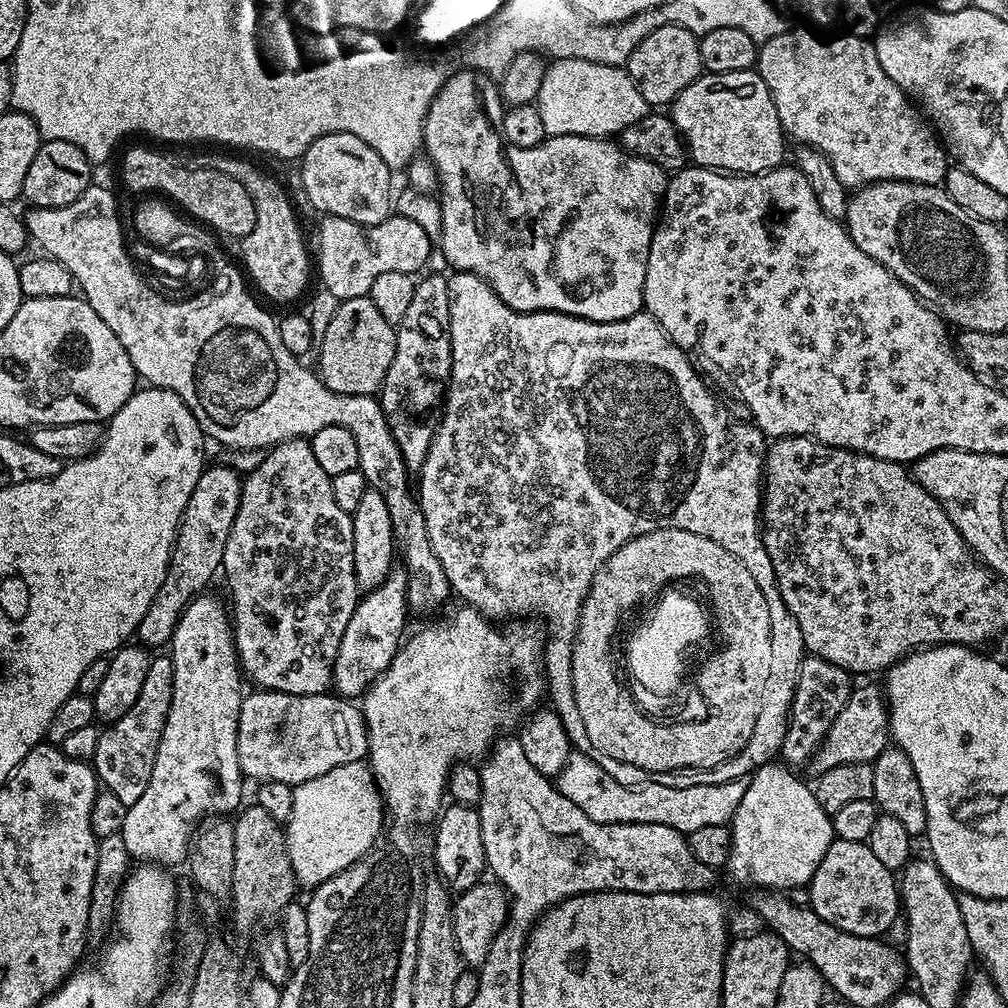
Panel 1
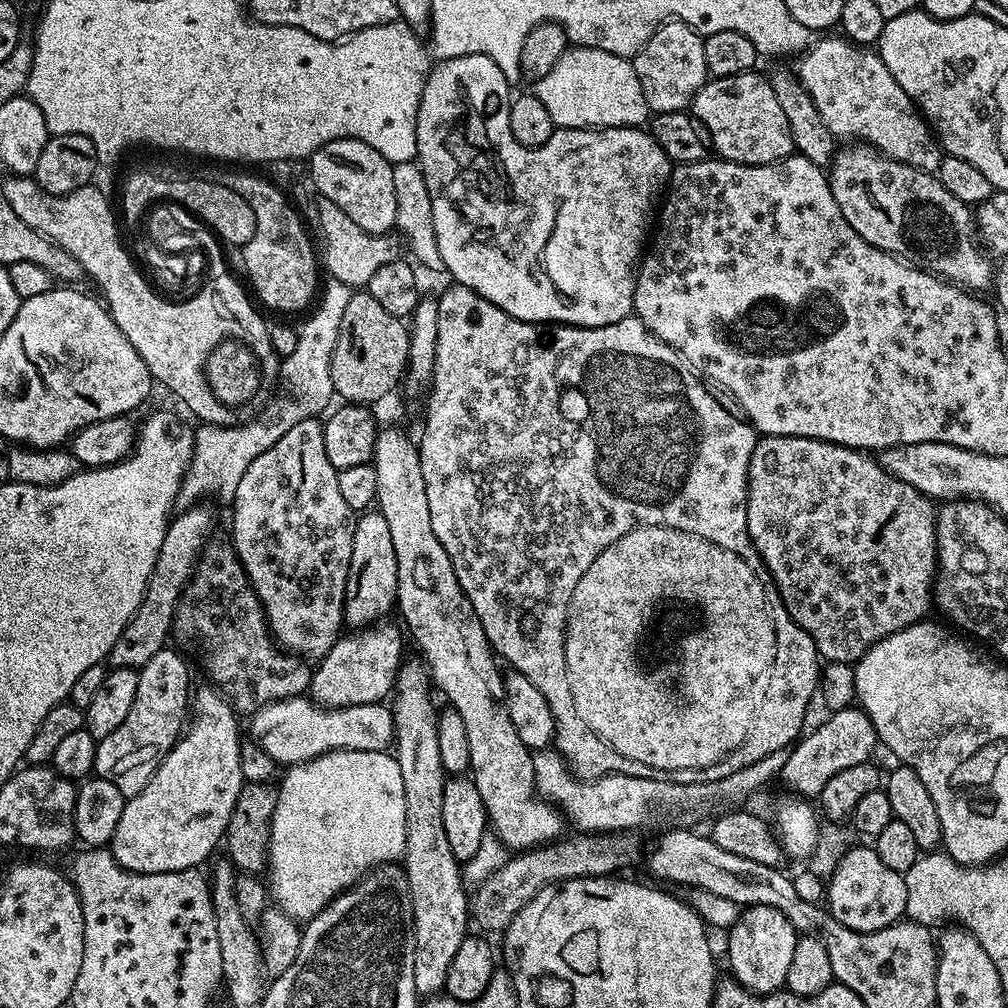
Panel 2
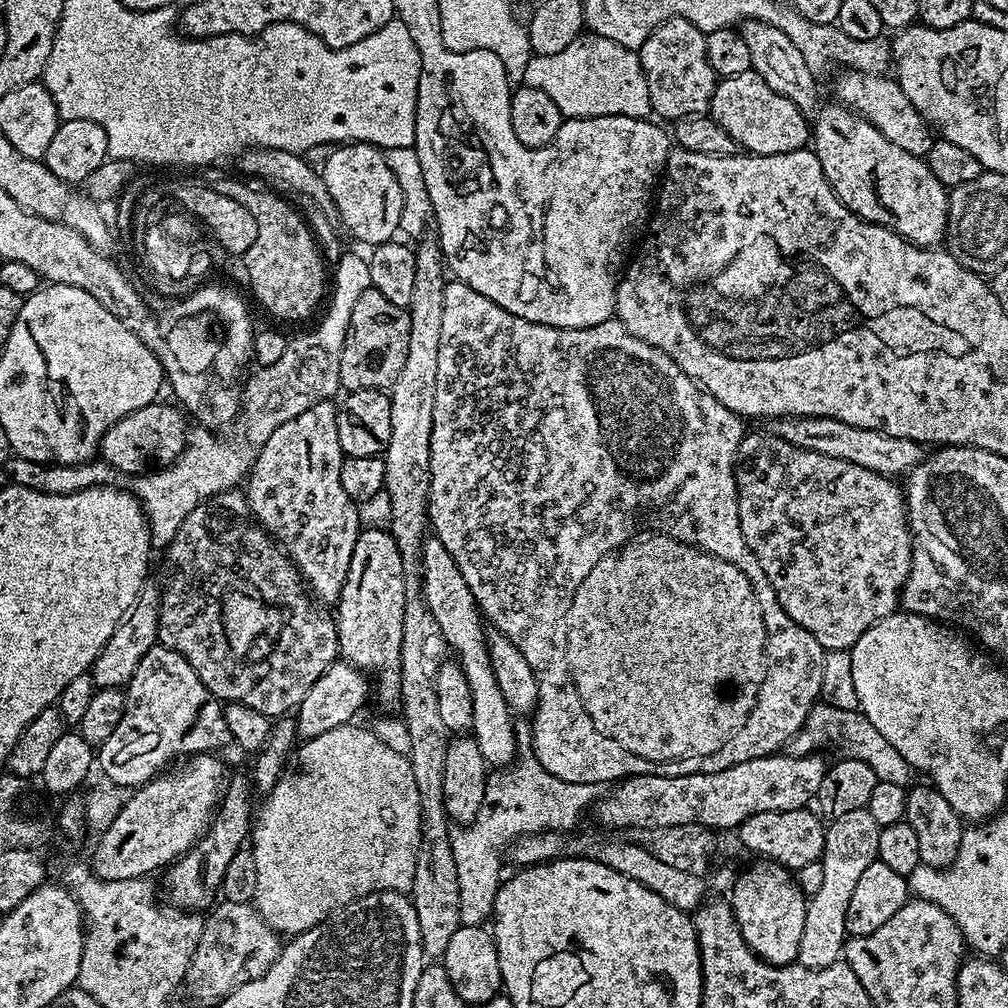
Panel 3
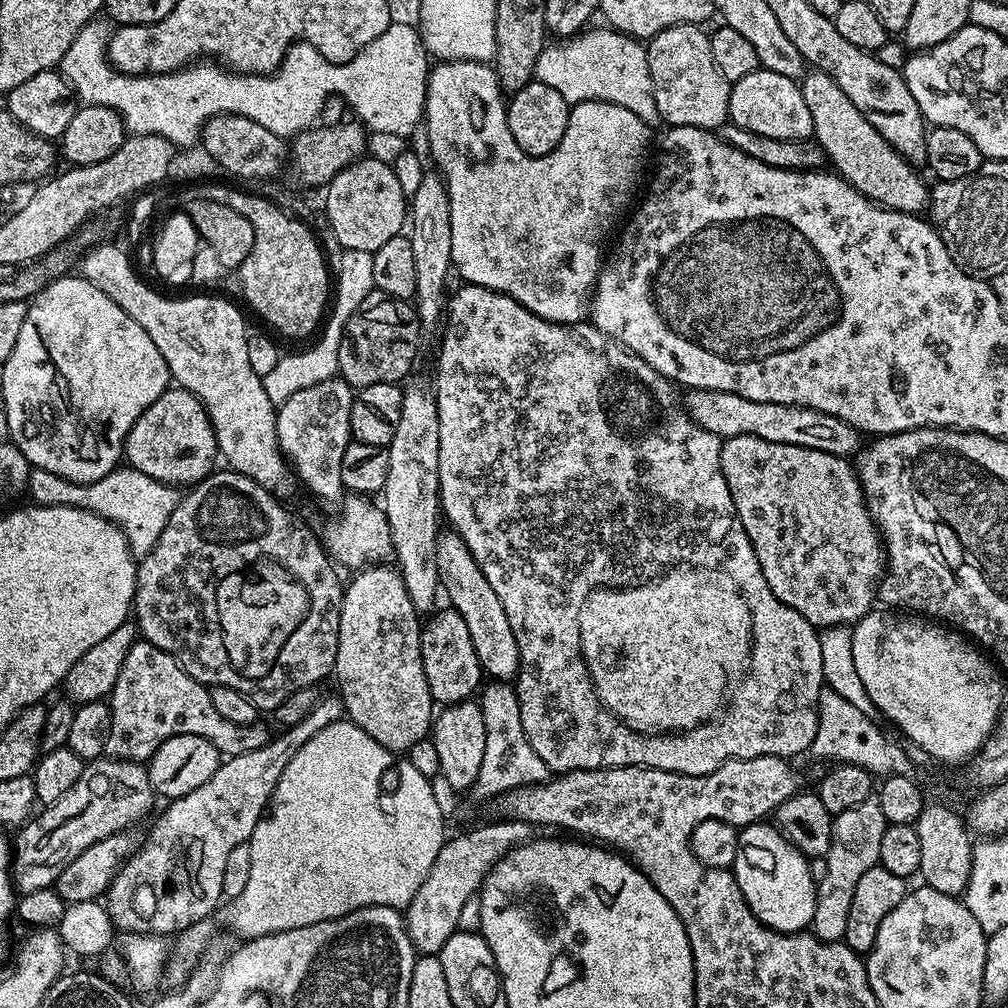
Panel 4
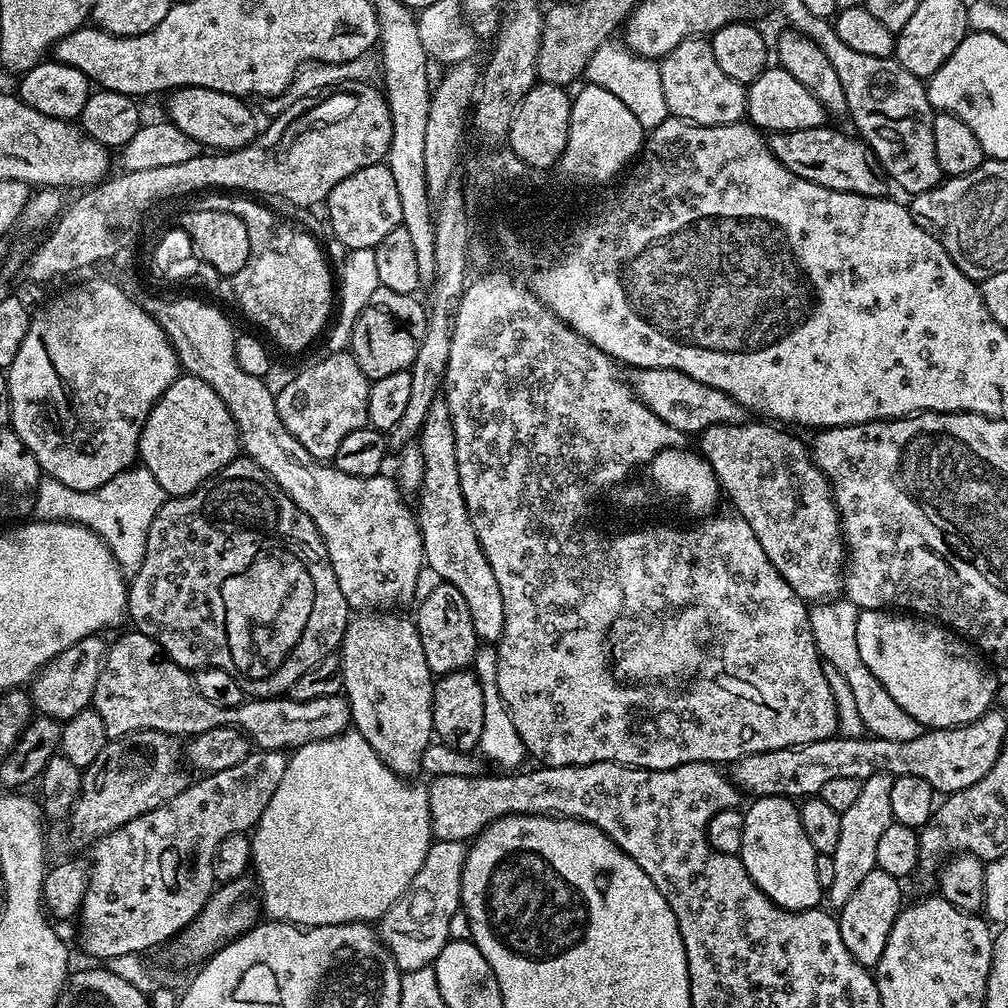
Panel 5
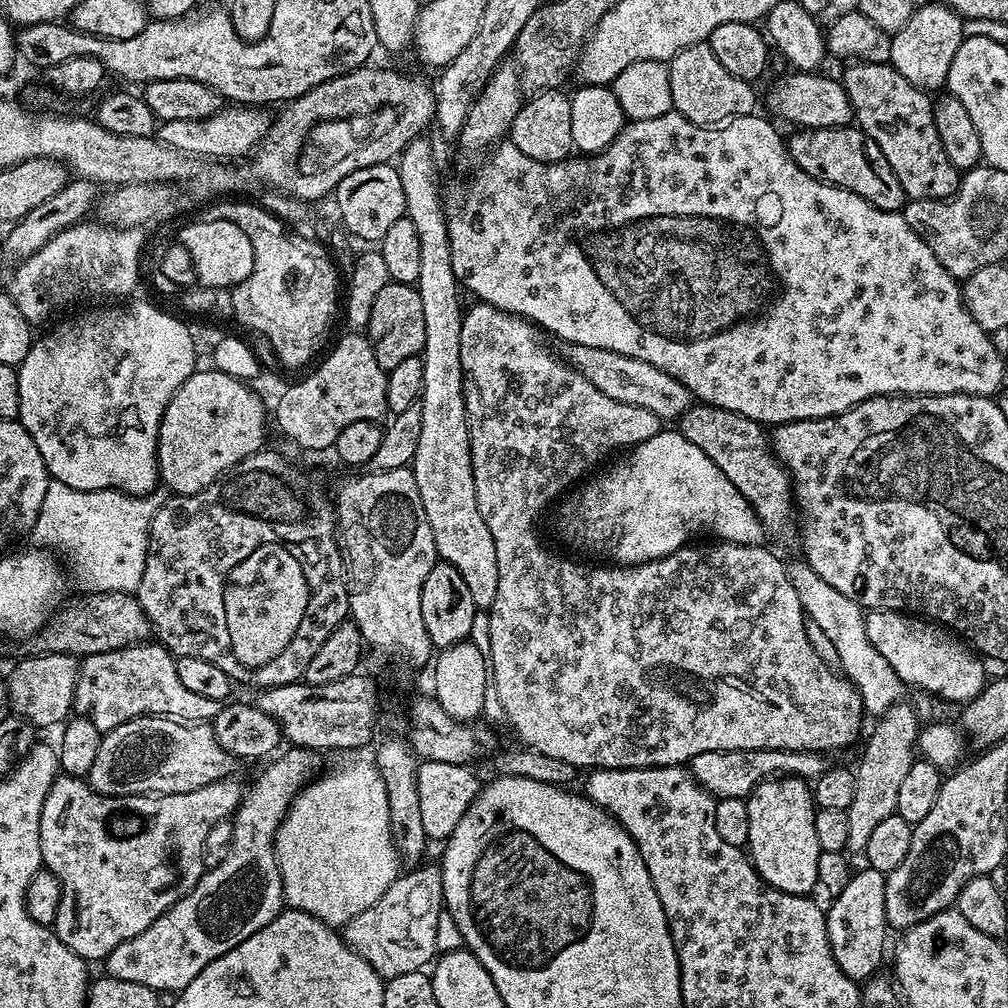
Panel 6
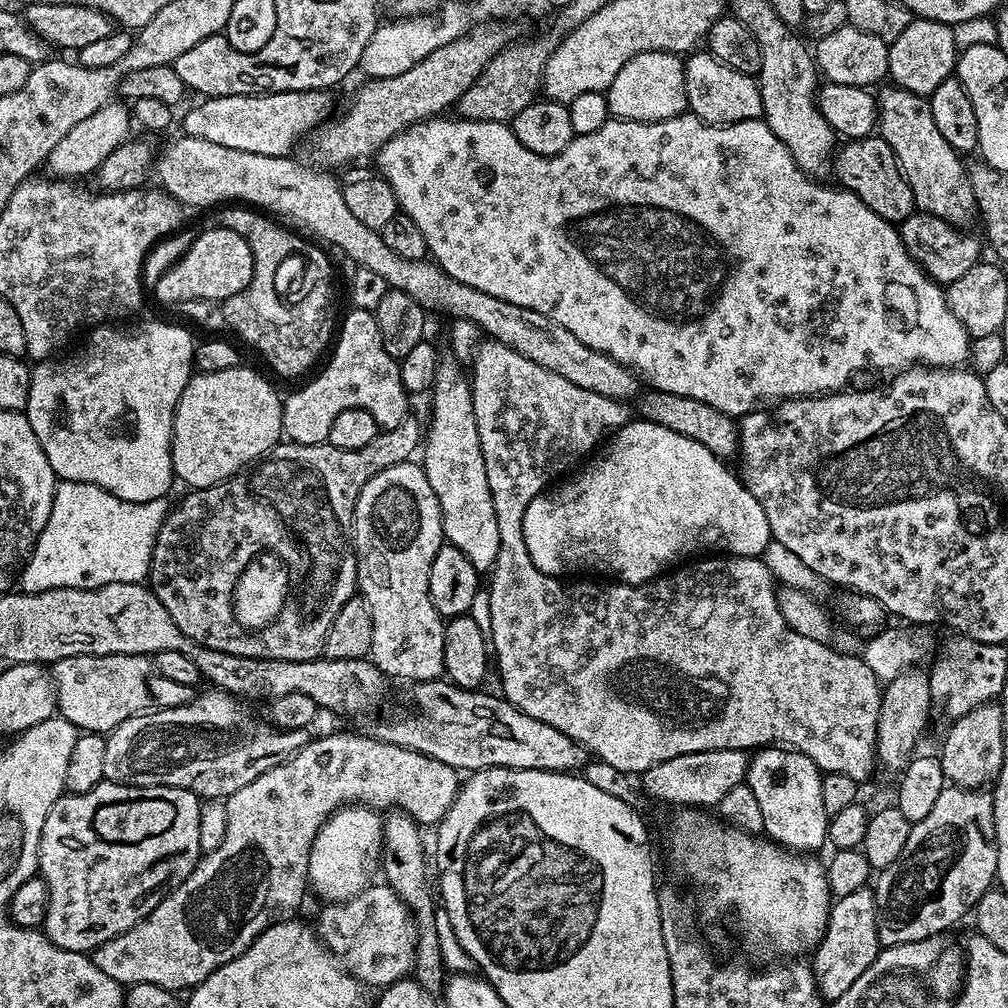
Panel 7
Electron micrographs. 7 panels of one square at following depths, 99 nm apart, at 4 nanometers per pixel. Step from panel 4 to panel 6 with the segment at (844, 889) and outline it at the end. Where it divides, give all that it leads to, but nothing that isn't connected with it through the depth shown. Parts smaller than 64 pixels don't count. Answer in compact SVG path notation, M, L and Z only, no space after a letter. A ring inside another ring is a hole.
M899 702L890 706L875 721L872 733L863 741L864 753L860 761L854 764L856 785L854 786L854 802L848 807L848 847L849 853L863 853L870 833L885 818L890 818L896 810L898 802L898 785L906 779L918 748L918 737L922 721L907 702Z

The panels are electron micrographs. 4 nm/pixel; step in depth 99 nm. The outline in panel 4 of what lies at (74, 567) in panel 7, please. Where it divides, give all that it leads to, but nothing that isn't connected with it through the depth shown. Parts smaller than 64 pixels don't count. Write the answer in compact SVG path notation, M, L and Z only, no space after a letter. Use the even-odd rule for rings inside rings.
M118 466L110 474L106 474L106 478L98 478L98 482L89 484L70 482L58 474L50 474L50 470L32 468L28 473L27 495L33 496L36 504L74 506L90 510L114 522L124 532L126 542L133 556L137 558L142 558L154 550L158 534L166 530L166 522L170 522L170 514L174 514L181 497L181 493L173 485L158 482L150 478L150 474L142 474L131 466Z

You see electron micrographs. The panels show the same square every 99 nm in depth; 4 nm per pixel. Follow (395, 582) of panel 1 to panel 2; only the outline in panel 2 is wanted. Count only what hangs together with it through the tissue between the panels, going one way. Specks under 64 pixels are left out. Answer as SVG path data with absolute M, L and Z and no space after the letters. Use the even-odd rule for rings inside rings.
M377 622L366 628L349 631L341 635L334 646L330 646L327 654L315 665L312 680L308 683L307 695L317 706L345 708L379 704L393 695L396 675L405 655L405 637L399 623L384 623L388 622Z

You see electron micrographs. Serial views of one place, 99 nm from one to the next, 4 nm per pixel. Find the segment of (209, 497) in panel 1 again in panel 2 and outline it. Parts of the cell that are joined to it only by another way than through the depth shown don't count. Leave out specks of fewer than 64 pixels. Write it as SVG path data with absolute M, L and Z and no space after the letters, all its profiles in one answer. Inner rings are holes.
M197 502L185 507L172 518L166 530L166 538L162 538L162 550L158 550L158 562L154 562L154 570L148 579L148 589L144 600L138 606L136 615L122 630L118 642L114 642L110 653L112 668L135 668L139 670L150 662L150 658L169 643L173 635L172 623L180 595L192 581L196 573L196 563L199 562L206 545L208 535L216 524L216 516L207 508L207 503ZM169 636L169 640L168 640Z

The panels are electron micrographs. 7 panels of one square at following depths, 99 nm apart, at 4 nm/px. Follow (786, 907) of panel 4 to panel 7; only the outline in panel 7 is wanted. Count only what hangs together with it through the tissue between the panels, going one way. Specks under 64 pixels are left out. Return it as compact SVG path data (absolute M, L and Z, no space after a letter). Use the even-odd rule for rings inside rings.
M780 746L753 751L748 761L746 782L750 790L754 790L754 798L758 798L758 806L762 809L763 835L773 844L779 844L793 854L812 854L815 848L825 847L829 816L822 806L822 773L817 764L806 758L806 754L785 750Z

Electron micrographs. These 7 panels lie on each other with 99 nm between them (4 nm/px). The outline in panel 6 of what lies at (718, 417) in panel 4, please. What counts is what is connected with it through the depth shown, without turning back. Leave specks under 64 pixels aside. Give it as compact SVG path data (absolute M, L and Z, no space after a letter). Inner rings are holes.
M564 344L563 359L586 382L594 382L606 398L614 398L614 402L626 402L638 406L642 410L650 410L650 414L659 416L661 421L679 421L686 414L686 410L694 403L692 391L678 378L666 374L666 370L658 370L650 362L642 362L642 358L630 358L626 354L618 354L614 350L598 350L598 346L578 346Z

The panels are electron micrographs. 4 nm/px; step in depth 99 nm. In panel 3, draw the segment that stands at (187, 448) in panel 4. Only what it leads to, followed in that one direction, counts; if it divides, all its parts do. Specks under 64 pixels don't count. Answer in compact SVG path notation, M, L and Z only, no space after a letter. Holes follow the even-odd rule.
M153 402L126 414L106 434L100 443L99 455L107 464L113 464L117 473L143 474L157 466L167 466L182 455L188 443L190 424L187 424L185 413L175 403L160 404Z

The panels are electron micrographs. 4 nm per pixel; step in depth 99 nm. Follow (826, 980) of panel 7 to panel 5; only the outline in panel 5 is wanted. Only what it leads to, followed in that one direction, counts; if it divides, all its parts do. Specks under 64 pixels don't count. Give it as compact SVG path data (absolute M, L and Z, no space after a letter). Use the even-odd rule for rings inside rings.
M874 867L870 874L866 874L866 878L862 878L858 890L850 894L846 906L838 909L840 933L842 942L846 942L846 950L850 950L857 962L869 970L875 969L882 958L882 950L886 950L886 938L890 938L890 930L900 913L900 887L901 881L886 874L886 870Z

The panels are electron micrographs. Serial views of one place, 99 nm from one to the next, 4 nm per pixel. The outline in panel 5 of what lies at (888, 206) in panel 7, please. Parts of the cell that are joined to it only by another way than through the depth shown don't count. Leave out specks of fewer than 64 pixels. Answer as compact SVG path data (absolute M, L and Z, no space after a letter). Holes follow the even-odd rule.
M828 127L771 133L767 137L768 148L774 158L778 158L778 162L790 170L790 174L798 174L798 178L806 178L806 182L814 182L839 192L887 197L890 189L888 171L881 166L872 147L865 144L859 135L847 136L836 128Z

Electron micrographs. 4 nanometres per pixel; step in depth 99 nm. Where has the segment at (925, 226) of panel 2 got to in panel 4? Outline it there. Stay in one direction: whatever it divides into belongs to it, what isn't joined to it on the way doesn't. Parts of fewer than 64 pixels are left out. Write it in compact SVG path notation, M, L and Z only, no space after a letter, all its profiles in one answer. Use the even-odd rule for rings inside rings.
M812 70L799 81L802 98L806 98L806 107L810 110L810 118L814 118L812 136L815 143L823 149L827 161L851 188L857 188L867 200L880 204L884 208L892 208L895 212L911 212L920 214L930 203L930 188L919 176L917 169L904 159L870 122L842 94L842 86L830 74Z

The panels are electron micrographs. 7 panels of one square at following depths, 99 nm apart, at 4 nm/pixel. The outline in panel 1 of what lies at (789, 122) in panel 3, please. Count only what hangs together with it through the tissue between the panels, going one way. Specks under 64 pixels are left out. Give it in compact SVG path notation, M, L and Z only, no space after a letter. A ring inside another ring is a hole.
M759 71L701 74L693 84L686 86L686 90L682 90L682 94L678 94L676 100L672 101L670 115L674 126L680 131L684 143L688 146L688 154L695 167L753 176L759 172L769 172L771 168L779 168L785 163L784 128L780 124L774 98L770 98L770 90L766 82L762 82Z

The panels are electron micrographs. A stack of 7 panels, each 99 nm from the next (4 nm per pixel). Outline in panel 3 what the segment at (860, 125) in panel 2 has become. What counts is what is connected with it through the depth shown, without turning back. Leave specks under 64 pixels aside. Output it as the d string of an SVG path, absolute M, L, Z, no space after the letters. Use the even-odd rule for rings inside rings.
M854 68L841 73L836 80L835 99L839 103L851 108L857 116L866 118L874 127L882 130L882 134L886 134L886 138L890 138L894 146L902 146L902 150L915 156L927 157L934 139L933 129L927 120L922 119L919 110L910 102L910 98L906 98L906 94L895 79L859 72Z

